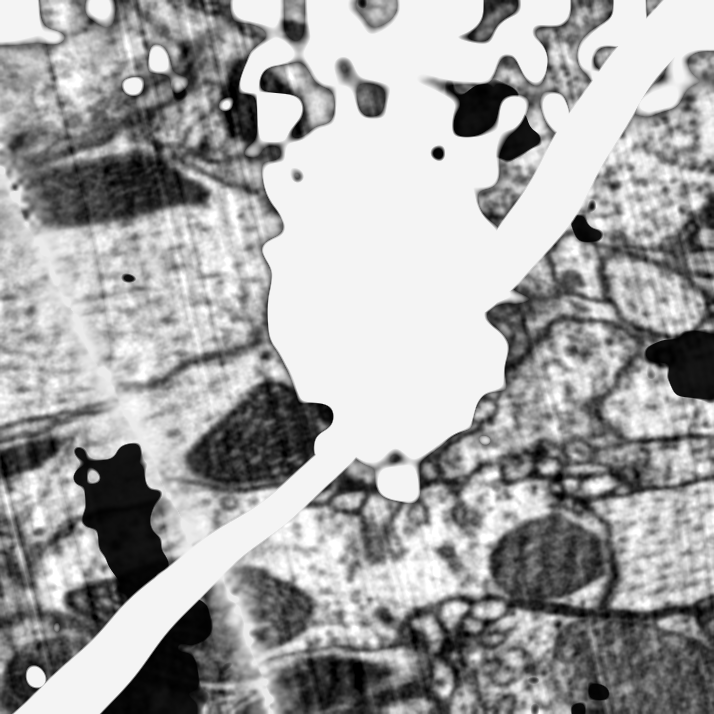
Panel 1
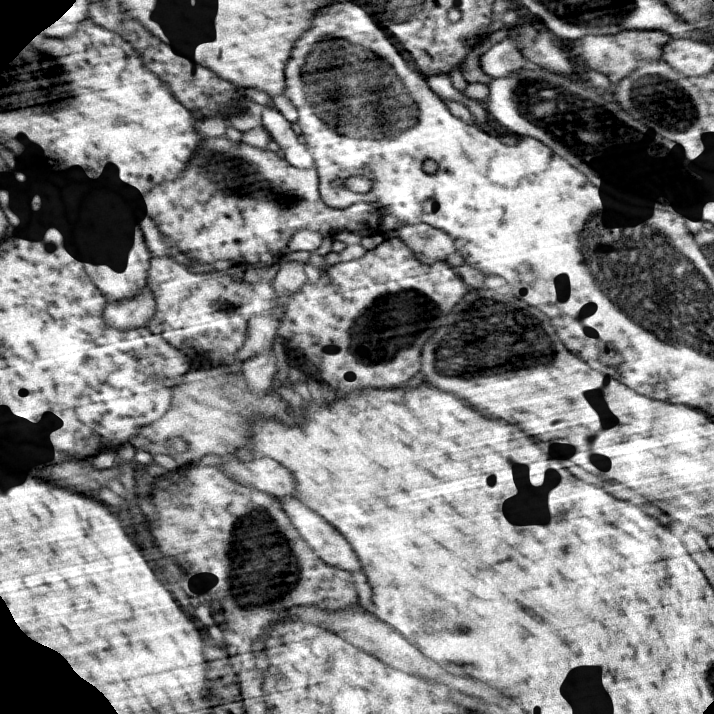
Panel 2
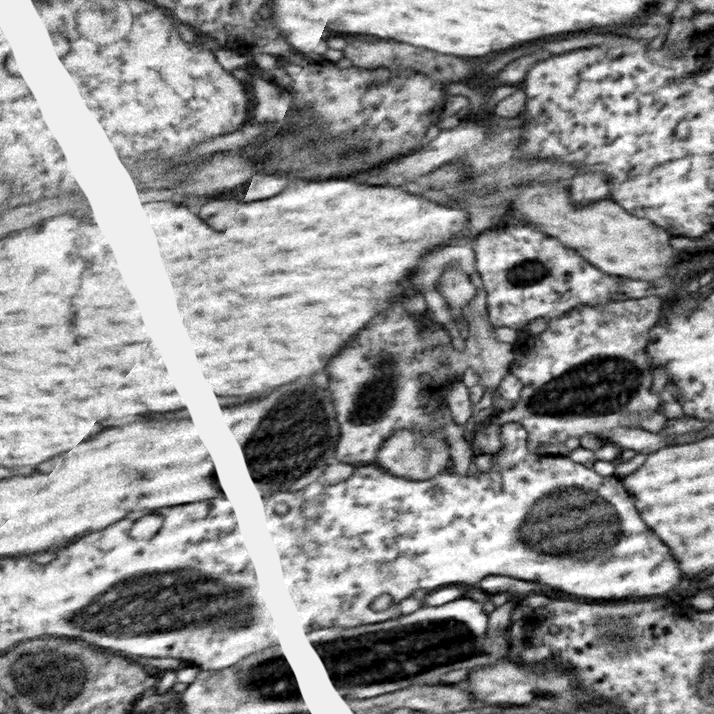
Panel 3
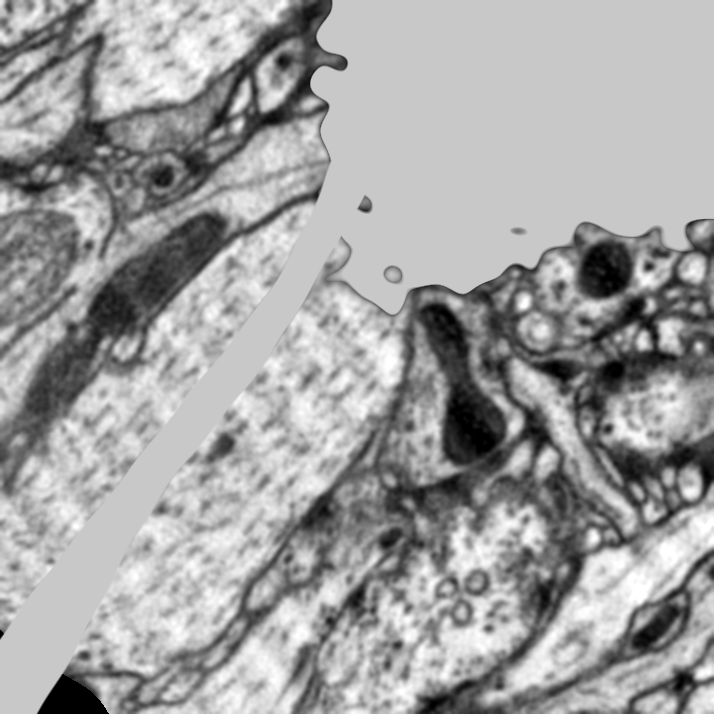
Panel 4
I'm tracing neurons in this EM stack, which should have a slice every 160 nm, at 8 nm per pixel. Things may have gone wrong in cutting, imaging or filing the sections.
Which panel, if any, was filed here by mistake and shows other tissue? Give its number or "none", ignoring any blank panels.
none

